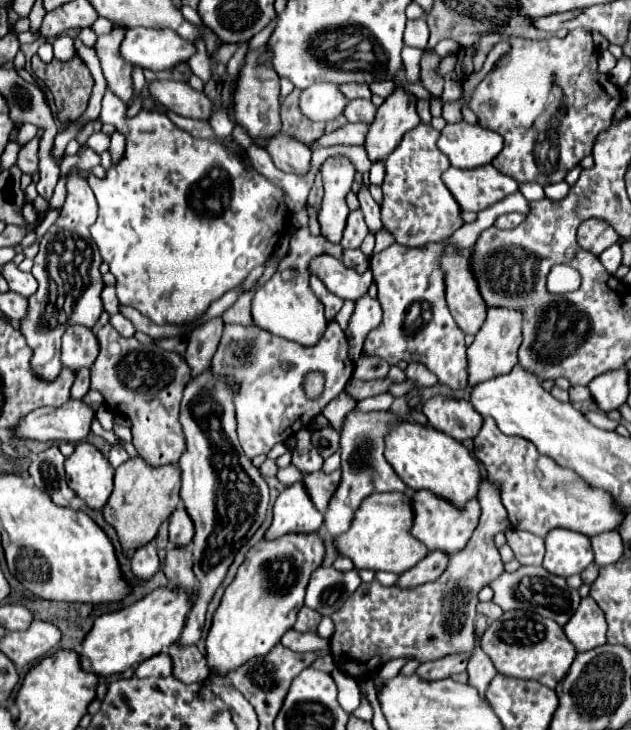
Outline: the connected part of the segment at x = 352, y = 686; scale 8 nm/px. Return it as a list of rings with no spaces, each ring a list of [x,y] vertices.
[[[338,668],[332,672],[332,678],[334,678],[336,686],[338,686],[338,702],[340,702],[340,706],[348,714],[352,714],[358,708],[358,704],[360,704],[360,688],[358,688],[358,682],[354,678],[348,678],[348,674],[344,674]]]

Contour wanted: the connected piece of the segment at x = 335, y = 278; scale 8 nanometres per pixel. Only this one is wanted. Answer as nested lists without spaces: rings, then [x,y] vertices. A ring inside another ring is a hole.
[[[328,254],[314,256],[310,260],[308,270],[310,274],[318,276],[332,294],[340,296],[342,300],[360,298],[370,288],[370,282],[373,281],[370,267],[363,274],[358,274],[352,268],[344,268],[340,260]]]

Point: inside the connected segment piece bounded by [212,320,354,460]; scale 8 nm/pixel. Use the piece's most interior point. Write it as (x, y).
(270, 407)

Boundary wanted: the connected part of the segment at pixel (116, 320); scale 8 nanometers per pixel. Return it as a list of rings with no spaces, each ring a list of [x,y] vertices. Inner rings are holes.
[[[120,312],[118,314],[114,314],[112,318],[110,318],[110,322],[112,322],[112,326],[122,334],[122,336],[126,336],[126,338],[130,338],[130,336],[134,336],[134,326],[132,326],[132,322],[128,320],[128,318],[124,318]]]

